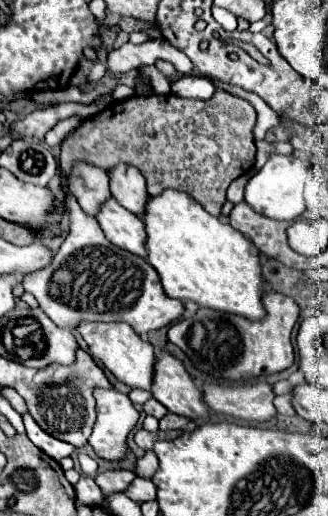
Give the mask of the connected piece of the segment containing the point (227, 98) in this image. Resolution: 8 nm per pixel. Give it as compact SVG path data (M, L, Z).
M217 89L209 101L183 99L169 93L167 97L133 95L113 103L85 119L61 143L61 167L59 175L53 179L57 213L67 213L67 185L63 179L69 179L77 161L87 161L103 171L119 163L137 165L147 179L149 195L161 195L165 187L175 187L175 191L185 191L201 203L207 213L219 217L229 183L245 175L255 163L255 123L257 113L251 103L221 89Z

